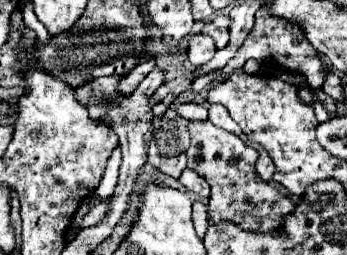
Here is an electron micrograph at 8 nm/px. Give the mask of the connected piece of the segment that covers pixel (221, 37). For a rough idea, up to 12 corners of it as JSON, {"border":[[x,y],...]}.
{"border":[[213,24],[203,26],[203,34],[215,40],[223,48],[229,40],[227,30],[219,30]]}

